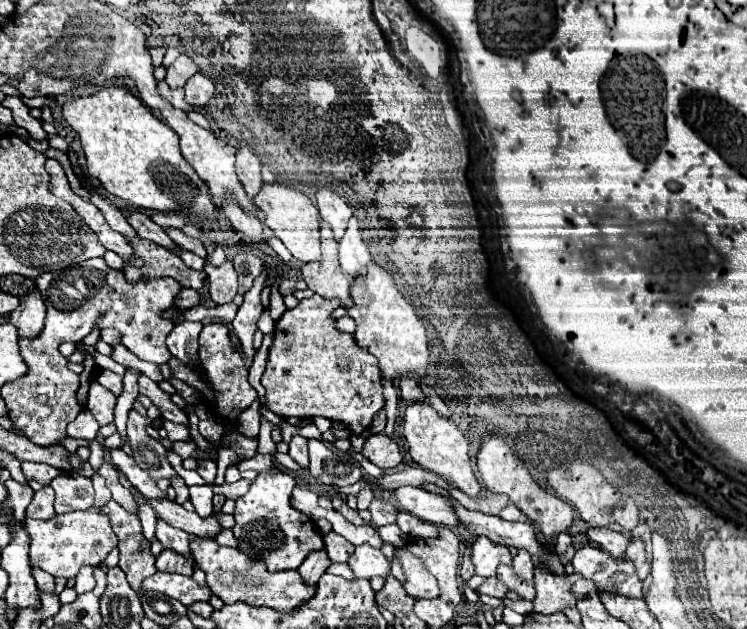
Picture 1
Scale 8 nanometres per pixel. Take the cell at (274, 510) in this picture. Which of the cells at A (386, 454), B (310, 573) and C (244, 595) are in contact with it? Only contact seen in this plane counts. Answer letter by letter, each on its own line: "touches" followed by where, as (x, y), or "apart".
A: apart
B: touches (307, 555)
C: touches (263, 562)

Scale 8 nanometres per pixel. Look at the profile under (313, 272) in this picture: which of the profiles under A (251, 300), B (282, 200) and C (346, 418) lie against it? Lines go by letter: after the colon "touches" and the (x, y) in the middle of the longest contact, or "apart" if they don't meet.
A: apart
B: touches (315, 260)
C: touches (329, 298)

